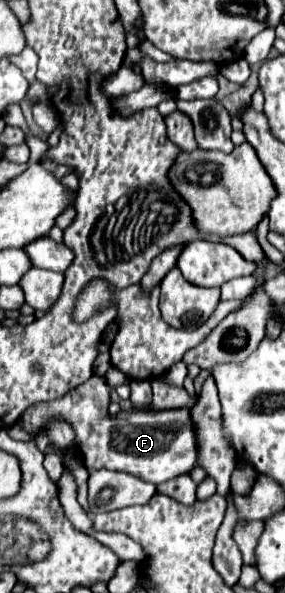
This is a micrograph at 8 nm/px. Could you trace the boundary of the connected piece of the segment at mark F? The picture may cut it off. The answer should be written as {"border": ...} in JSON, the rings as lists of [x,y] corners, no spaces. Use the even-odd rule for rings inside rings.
{"border":[[[94,375],[82,387],[76,387],[62,398],[54,399],[54,403],[38,403],[38,407],[30,407],[30,411],[22,413],[22,419],[18,423],[28,433],[36,435],[42,425],[50,417],[66,417],[66,421],[72,423],[76,431],[76,447],[82,451],[82,459],[86,469],[110,469],[110,471],[124,471],[130,475],[140,477],[148,483],[164,483],[178,475],[190,473],[194,467],[198,467],[198,441],[194,439],[194,423],[190,423],[190,409],[170,409],[170,411],[140,411],[140,413],[118,413],[116,417],[108,415],[108,403],[110,403],[110,387],[104,377]]]}

